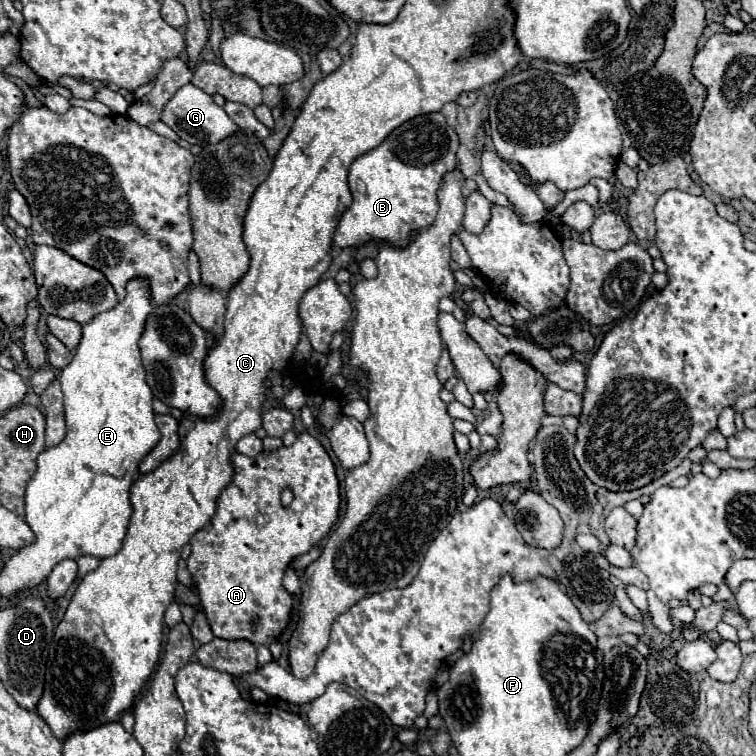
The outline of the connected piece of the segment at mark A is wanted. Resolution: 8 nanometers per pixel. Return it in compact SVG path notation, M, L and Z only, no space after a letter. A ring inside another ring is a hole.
M301 433L289 447L261 453L257 459L233 453L233 465L235 477L231 485L219 495L217 513L213 515L211 523L205 529L197 531L189 541L191 555L187 559L187 567L195 579L203 611L215 637L247 639L251 643L269 645L277 641L277 637L289 625L289 615L293 607L291 595L281 585L283 573L297 555L303 555L313 545L321 543L321 539L335 525L341 505L339 481L327 451L309 433ZM283 489L291 489L295 495L291 507L283 507L279 501ZM253 617L259 617L255 625L251 625Z

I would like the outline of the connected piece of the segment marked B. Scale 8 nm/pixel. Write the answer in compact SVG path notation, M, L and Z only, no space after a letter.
M429 113L405 121L379 147L357 157L351 165L351 193L355 193L355 199L351 207L341 215L339 227L333 235L333 245L345 249L379 239L391 243L393 247L405 247L413 231L429 227L435 221L439 209L437 191L443 185L443 175L455 169L457 149L459 149L459 139L453 127L447 125L441 113Z

